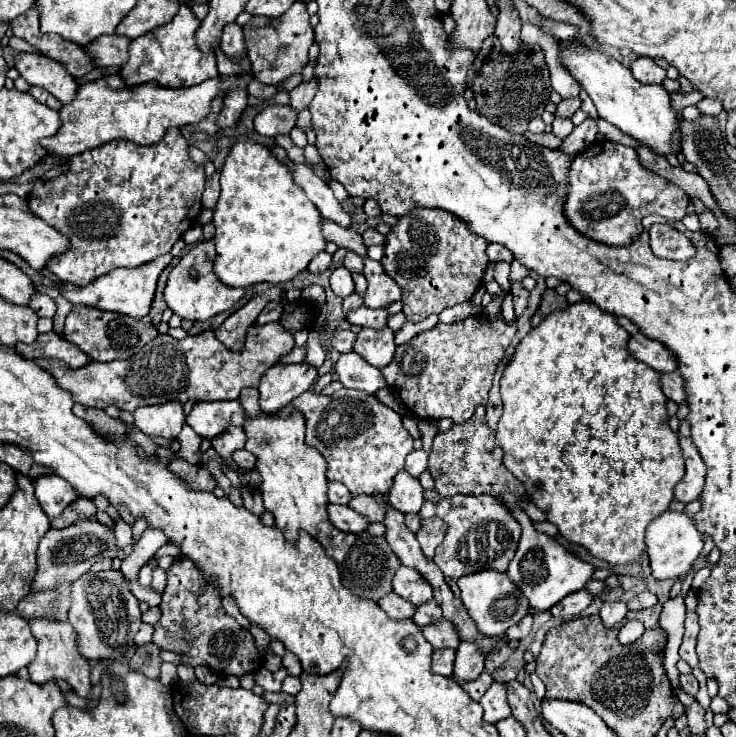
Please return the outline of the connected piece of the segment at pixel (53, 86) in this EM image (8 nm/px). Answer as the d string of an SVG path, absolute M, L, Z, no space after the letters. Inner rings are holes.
M17 53L13 61L13 67L29 85L47 89L61 101L61 105L75 99L79 83L65 71L61 63L51 61L41 53Z

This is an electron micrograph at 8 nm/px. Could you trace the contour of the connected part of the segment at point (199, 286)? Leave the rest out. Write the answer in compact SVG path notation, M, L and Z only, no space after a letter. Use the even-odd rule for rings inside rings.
M209 239L191 247L189 253L181 257L181 261L171 269L163 297L169 309L179 317L189 321L207 321L217 313L231 309L245 295L245 289L227 287L217 279L217 275L213 273L213 259L215 259L215 243L213 239Z

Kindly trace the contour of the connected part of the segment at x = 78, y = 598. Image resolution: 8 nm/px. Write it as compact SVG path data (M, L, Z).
M101 571L97 575L85 573L73 583L69 623L77 631L79 653L83 653L85 659L117 659L129 653L133 637L141 627L139 601L133 593L129 593L129 587L123 583L123 575L119 571Z

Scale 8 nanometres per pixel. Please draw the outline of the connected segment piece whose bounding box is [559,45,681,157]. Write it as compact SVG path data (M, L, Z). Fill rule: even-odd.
M585 45L561 47L559 59L567 67L567 71L585 87L601 119L613 123L623 133L631 135L633 139L649 147L655 155L667 157L673 151L681 153L681 139L679 139L679 147L673 147L673 133L681 131L677 111L671 107L671 97L663 89L663 85L639 83L625 65L611 59L607 53L599 49L589 49Z

